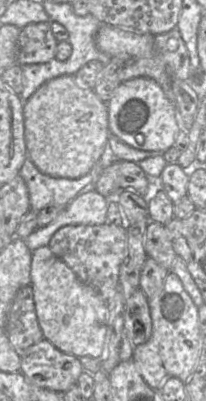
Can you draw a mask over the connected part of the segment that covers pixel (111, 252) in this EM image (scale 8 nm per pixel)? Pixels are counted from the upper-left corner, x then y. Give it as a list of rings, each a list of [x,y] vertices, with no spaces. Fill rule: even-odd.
[[[116,224],[68,225],[57,230],[48,244],[85,284],[95,288],[103,298],[119,291],[119,269],[128,253],[127,228]]]

